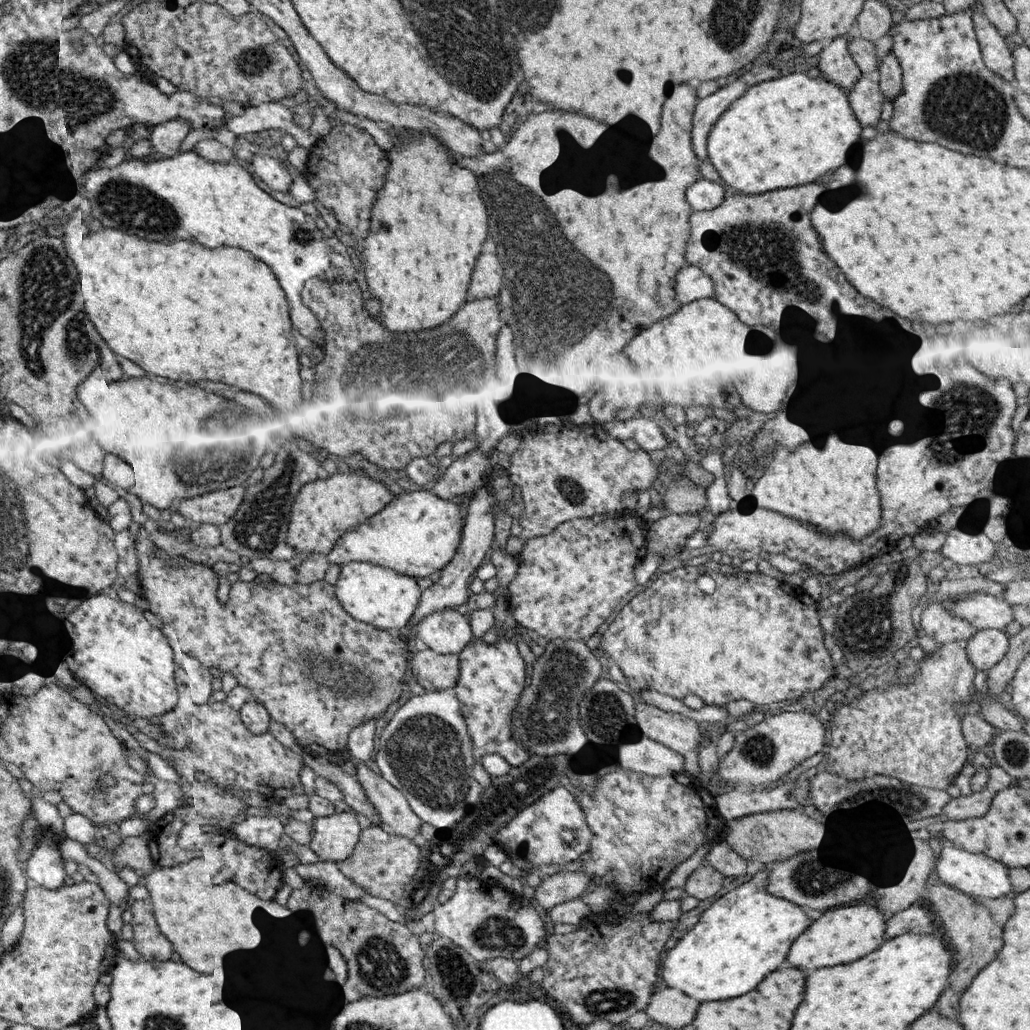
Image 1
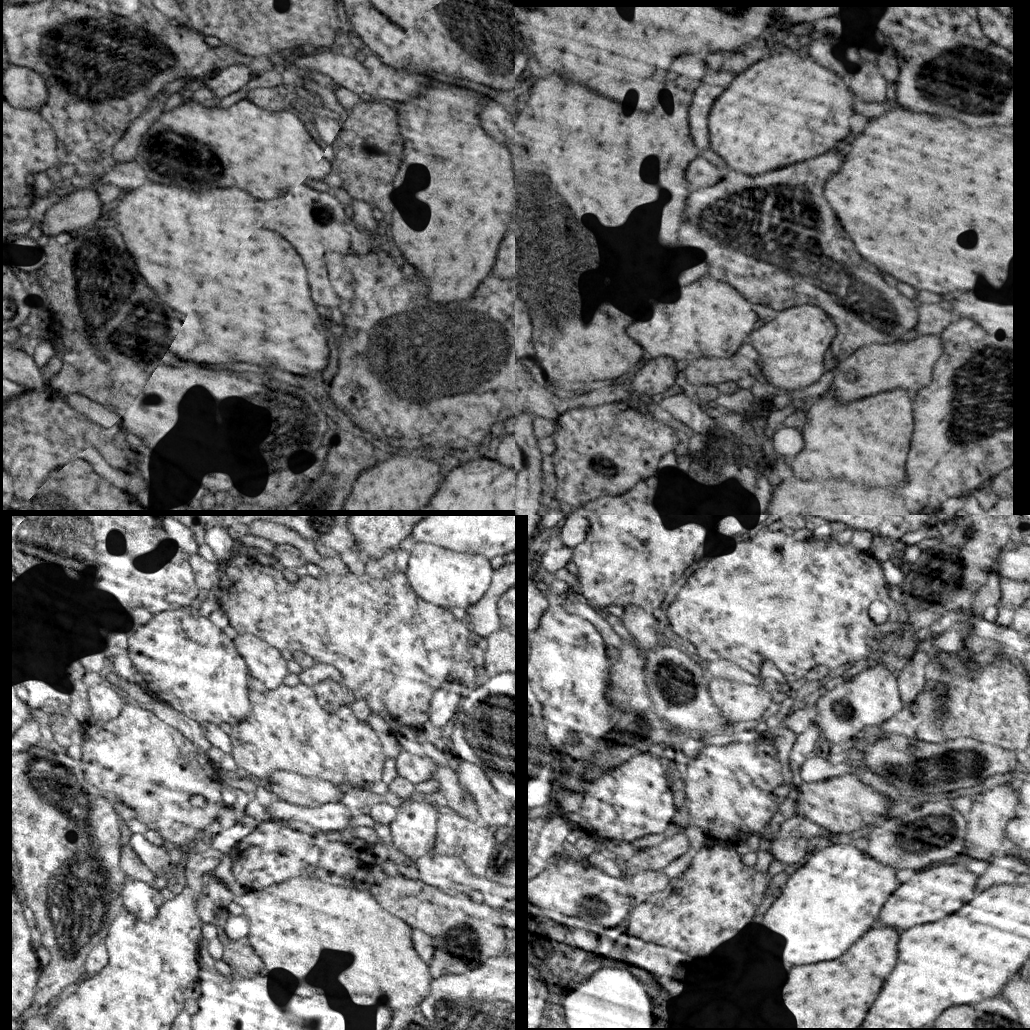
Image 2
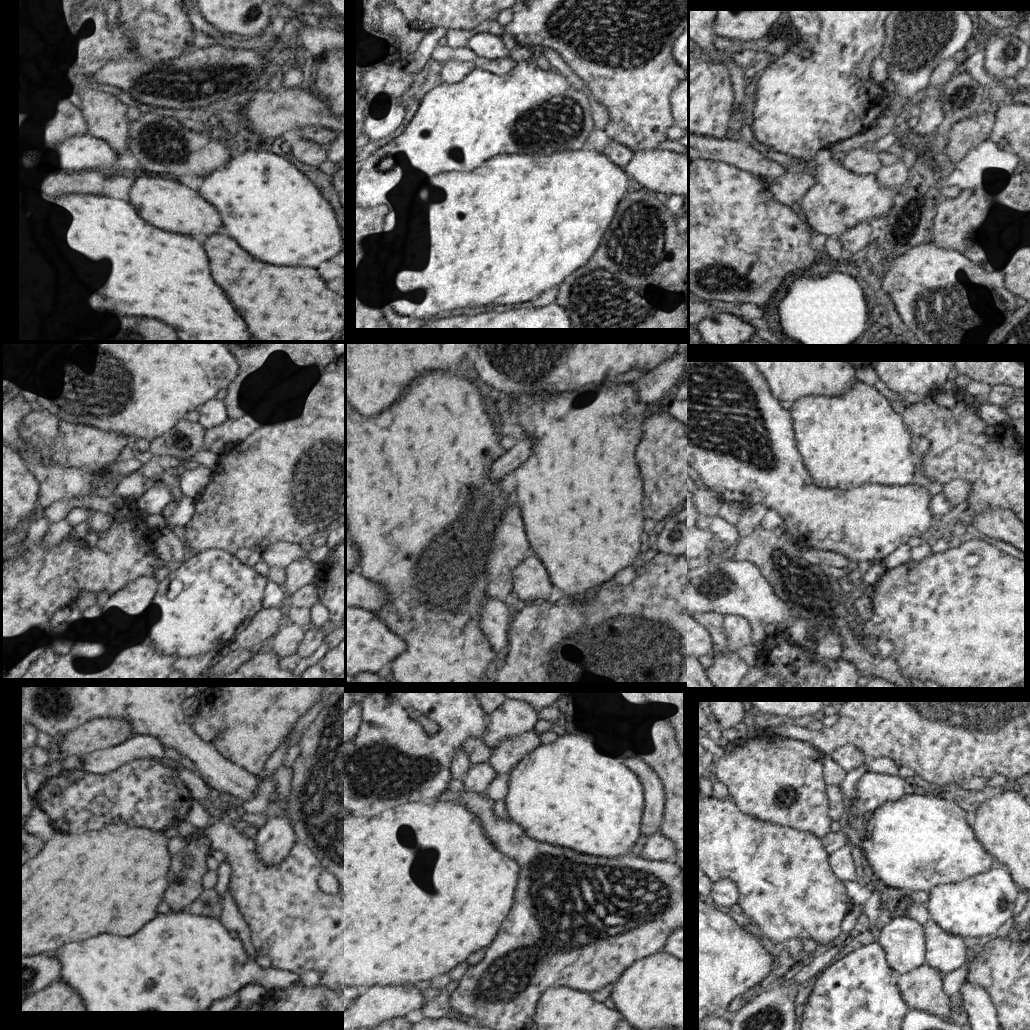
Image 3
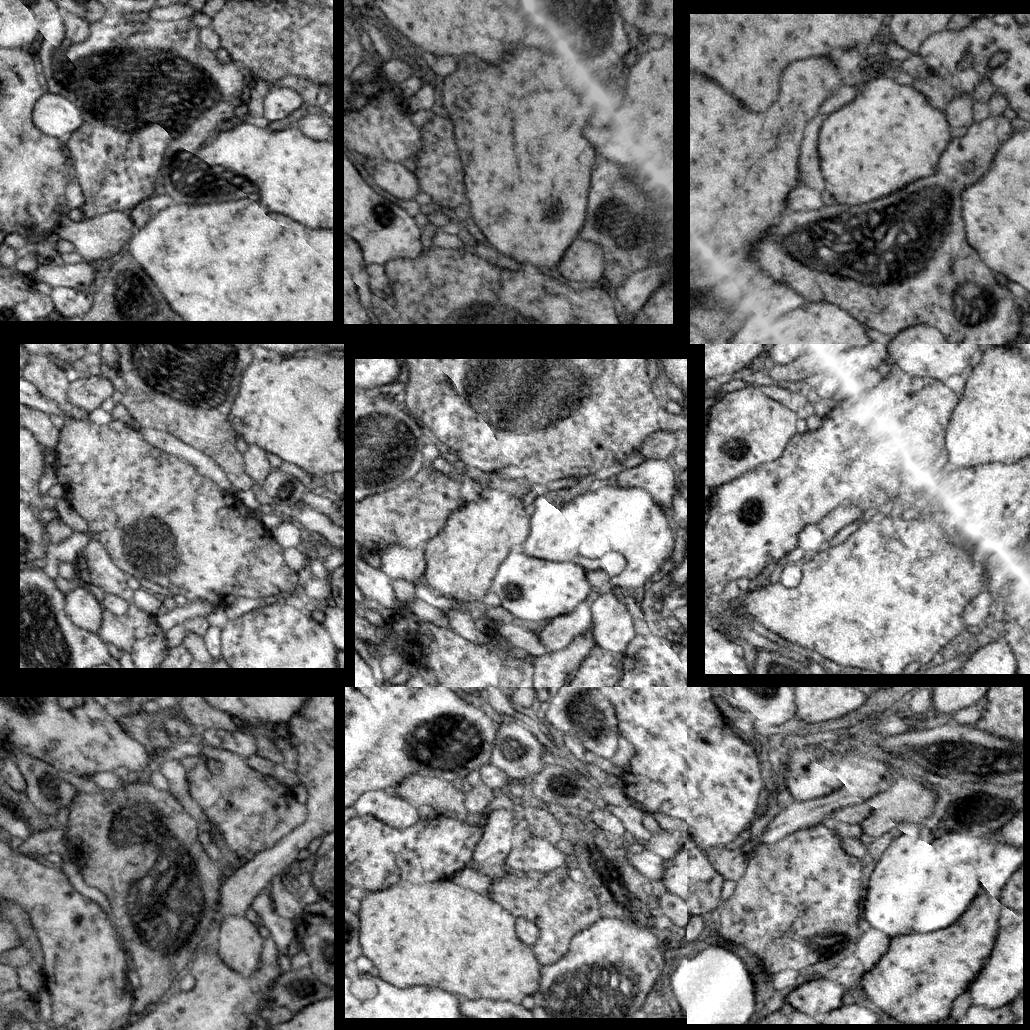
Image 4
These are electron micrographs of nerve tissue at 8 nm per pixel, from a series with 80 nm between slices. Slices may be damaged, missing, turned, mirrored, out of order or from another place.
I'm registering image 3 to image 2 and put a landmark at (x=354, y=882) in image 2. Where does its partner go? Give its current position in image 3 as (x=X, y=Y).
(x=68, y=824)

